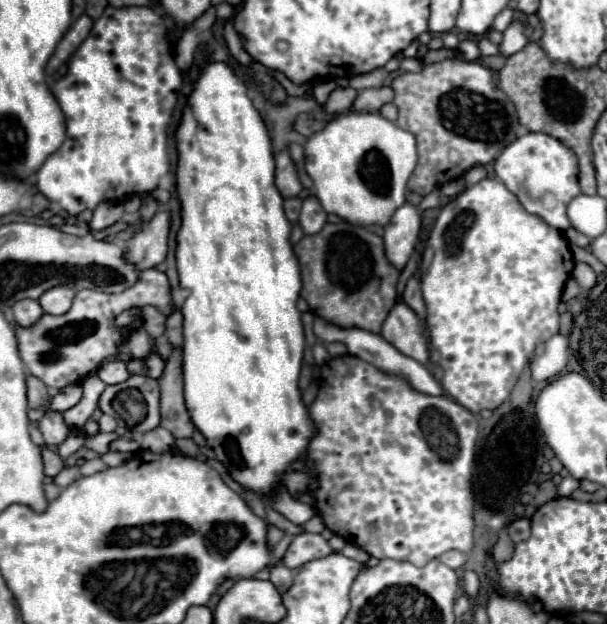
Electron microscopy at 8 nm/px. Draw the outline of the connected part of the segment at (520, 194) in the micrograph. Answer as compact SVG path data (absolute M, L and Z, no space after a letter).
M527 133L499 155L495 173L529 213L539 215L559 231L569 229L567 205L573 197L581 195L581 189L577 181L577 157L563 143L545 133Z

